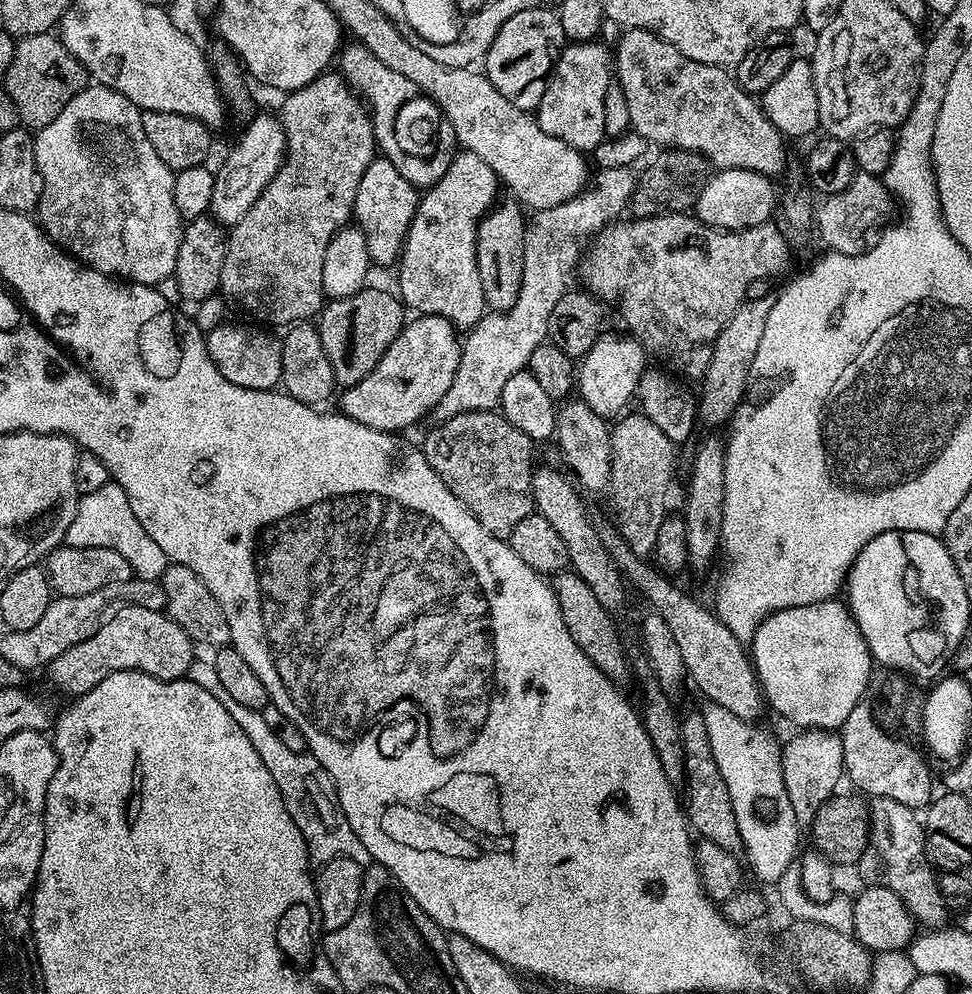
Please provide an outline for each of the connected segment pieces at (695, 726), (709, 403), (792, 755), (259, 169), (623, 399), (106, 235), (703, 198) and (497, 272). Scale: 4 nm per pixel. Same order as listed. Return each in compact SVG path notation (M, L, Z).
M703 711L683 713L680 716L680 729L684 751L682 796L686 801L686 815L691 831L700 840L714 842L714 846L729 850L743 849L742 834L738 834L738 818L734 818L734 802L730 802L730 790L726 790L726 782L722 782L722 770L718 770L718 762L714 762Z
M772 296L758 301L745 300L738 310L734 310L734 318L722 326L722 334L718 334L714 342L710 366L706 366L706 374L698 384L698 416L703 423L704 420L708 424L727 421L745 399L744 391L750 388L754 354L758 354L758 342L762 342L762 334L766 331L766 318L770 318L772 301Z
M805 729L781 747L780 769L793 807L795 821L802 832L811 829L816 812L826 799L833 796L838 780L843 779L842 746L839 735L825 729Z
M253 115L248 129L240 136L240 141L232 148L232 153L215 169L214 194L210 198L208 212L217 224L225 229L232 229L242 218L246 218L246 210L258 202L262 190L278 174L284 165L286 149L284 147L284 128L279 119L272 116Z
M601 331L599 338L578 364L578 396L590 410L605 418L616 418L634 400L639 379L646 369L646 353L630 334Z
M93 83L82 89L74 98L70 98L70 102L66 102L66 106L62 106L62 114L58 114L58 118L54 118L54 122L50 122L50 126L39 129L35 133L34 143L38 170L42 174L42 186L44 187L40 195L38 223L59 248L63 248L69 256L81 260L83 264L98 270L104 276L119 278L132 284L158 286L165 278L175 273L178 262L178 246L182 242L186 221L178 214L178 206L174 206L174 173L171 168L166 166L166 162L162 162L162 158L158 158L154 146L150 146L150 138L146 138L141 109L137 108L135 104L131 104L126 97L118 94L114 89L105 88L103 84Z
M721 168L708 177L698 198L694 215L711 228L724 228L727 232L740 232L743 228L769 223L778 208L778 192L772 189L773 181L754 170Z
M501 199L481 218L476 235L478 274L482 278L484 303L489 309L498 312L505 312L514 306L514 302L518 302L518 292L522 290L526 212L519 200L507 199Z

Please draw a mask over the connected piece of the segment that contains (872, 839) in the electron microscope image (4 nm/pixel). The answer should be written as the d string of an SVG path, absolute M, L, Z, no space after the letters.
M871 797L868 804L868 848L858 863L865 885L890 890L904 903L909 916L924 930L939 930L949 923L948 912L943 908L937 873L924 849L924 826L917 809L902 806L894 798Z

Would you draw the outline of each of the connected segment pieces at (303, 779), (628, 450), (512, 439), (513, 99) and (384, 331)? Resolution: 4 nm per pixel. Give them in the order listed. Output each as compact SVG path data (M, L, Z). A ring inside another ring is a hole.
M200 658L193 659L187 679L193 680L202 690L210 690L226 710L230 710L230 718L242 726L242 734L250 738L254 750L258 750L258 758L266 762L266 770L274 774L274 782L278 782L278 790L284 799L286 810L290 818L294 818L294 826L302 830L302 838L308 847L308 858L313 865L319 866L330 862L339 856L350 858L362 866L373 863L370 850L358 842L358 834L350 830L350 822L346 814L342 814L342 806L338 802L336 793L336 784L330 778L327 770L318 763L310 754L301 754L294 750L286 750L282 742L278 742L278 734L266 726L266 718L263 712L255 712L246 706L241 706L239 702L234 702L230 694L226 694L225 688L222 687L222 681L218 678L218 673L214 670L211 659Z
M624 414L611 425L612 476L610 493L616 499L618 533L634 554L648 558L655 553L658 529L666 515L668 487L672 484L672 471L676 468L677 445L672 443L643 414Z
M489 410L487 412L463 412L449 420L439 421L428 432L428 437L422 443L422 451L426 462L438 474L441 485L447 488L456 500L457 504L464 505L468 513L486 529L488 535L497 538L511 537L514 526L522 522L522 518L533 515L534 505L532 503L532 448L534 441L518 426L510 426L510 422L501 416L499 411Z
M533 6L518 10L514 18L502 22L490 50L484 55L482 71L506 102L531 113L542 102L542 94L546 94L554 57L564 39L562 22L552 8Z
M365 286L350 298L328 300L320 309L318 327L322 338L322 350L330 358L334 378L341 389L354 386L378 366L382 354L398 338L406 323L406 309L399 297L380 288Z

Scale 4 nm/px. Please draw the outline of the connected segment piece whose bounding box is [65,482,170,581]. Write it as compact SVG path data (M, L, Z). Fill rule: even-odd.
M115 482L106 483L94 492L81 495L74 520L67 530L65 543L72 548L115 550L130 562L133 575L144 581L160 580L170 563L158 542L154 542L138 522L138 518L134 518L126 492Z

